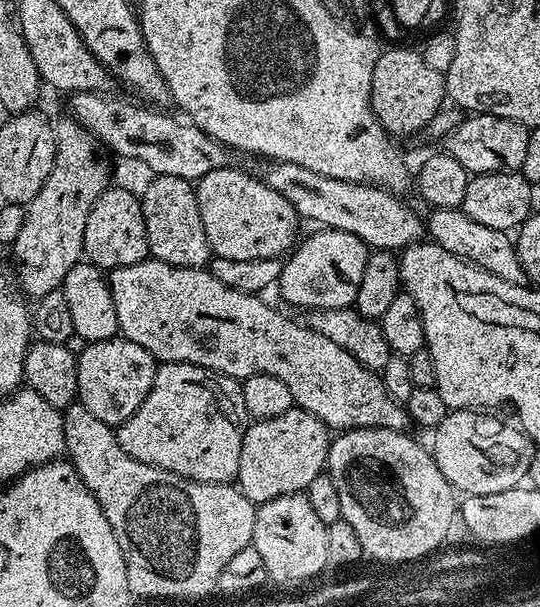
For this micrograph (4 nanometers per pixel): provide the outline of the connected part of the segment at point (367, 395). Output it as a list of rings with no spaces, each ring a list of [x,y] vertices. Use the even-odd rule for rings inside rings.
[[[146,258],[138,264],[112,269],[108,282],[115,298],[120,335],[143,346],[161,364],[194,364],[238,382],[251,378],[251,374],[275,374],[275,378],[280,378],[287,390],[291,390],[294,405],[315,414],[330,430],[390,428],[404,432],[410,423],[408,412],[387,394],[374,369],[351,358],[343,346],[335,346],[331,338],[323,338],[323,334],[311,330],[308,323],[301,321],[300,324],[279,309],[264,304],[260,295],[243,294],[243,290],[223,286],[223,282],[205,268],[180,268]]]

